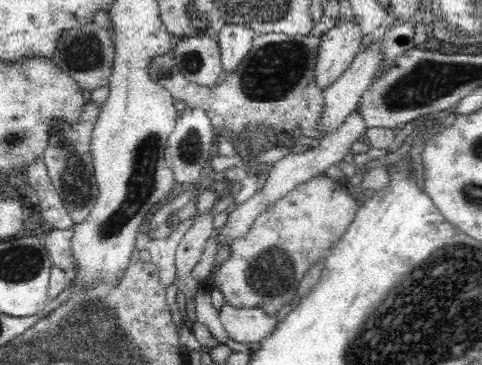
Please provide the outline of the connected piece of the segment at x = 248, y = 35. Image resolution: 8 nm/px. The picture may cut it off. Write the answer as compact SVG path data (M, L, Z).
M242 24L222 25L222 29L216 31L215 35L221 49L223 71L231 74L251 50L256 35Z

